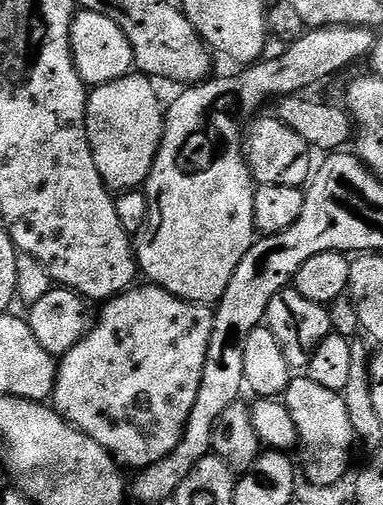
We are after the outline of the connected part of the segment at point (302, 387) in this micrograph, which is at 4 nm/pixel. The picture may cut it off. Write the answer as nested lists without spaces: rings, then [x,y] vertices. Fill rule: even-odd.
[[[296,377],[284,392],[282,401],[290,409],[290,417],[294,417],[294,425],[298,429],[298,463],[303,478],[305,475],[316,487],[334,486],[352,463],[352,439],[357,438],[350,413],[346,413],[343,394],[334,389],[325,389],[313,379]]]

